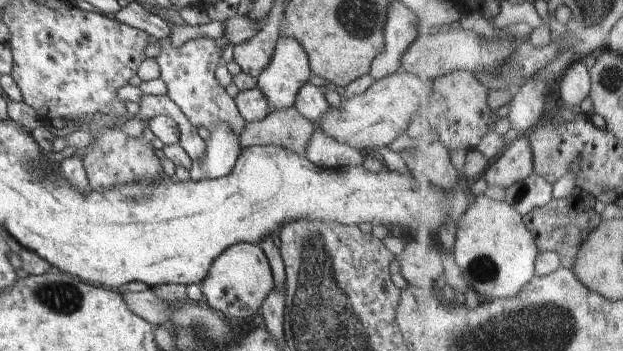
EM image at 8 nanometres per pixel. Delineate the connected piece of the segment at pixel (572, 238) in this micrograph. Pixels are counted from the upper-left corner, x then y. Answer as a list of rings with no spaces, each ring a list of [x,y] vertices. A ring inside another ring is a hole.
[[[571,196],[567,198],[555,198],[553,202],[545,207],[535,208],[532,212],[525,215],[525,222],[529,229],[537,236],[539,247],[542,251],[556,251],[563,258],[564,267],[575,269],[579,252],[587,238],[604,224],[601,214],[595,208],[584,208],[579,198]]]

